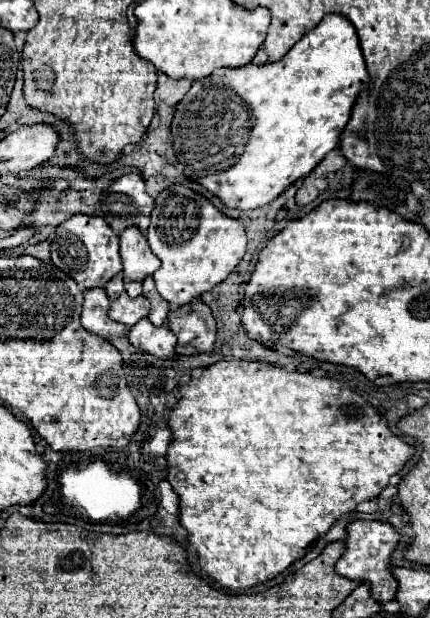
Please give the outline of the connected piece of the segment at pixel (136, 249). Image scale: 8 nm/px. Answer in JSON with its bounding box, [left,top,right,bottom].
[119,226,161,298]

